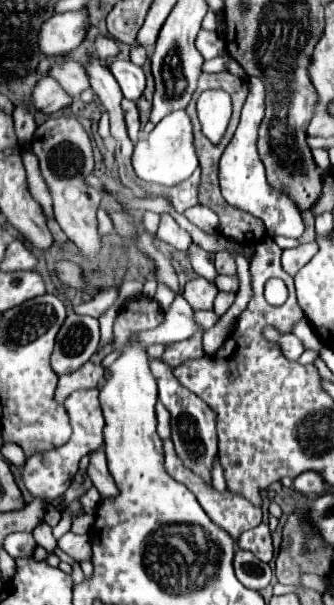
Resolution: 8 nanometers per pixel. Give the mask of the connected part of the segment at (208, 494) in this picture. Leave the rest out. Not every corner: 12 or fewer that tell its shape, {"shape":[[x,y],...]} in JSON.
{"shape":[[165,440],[165,470],[195,494],[235,542],[261,524],[261,510],[183,468]]}

